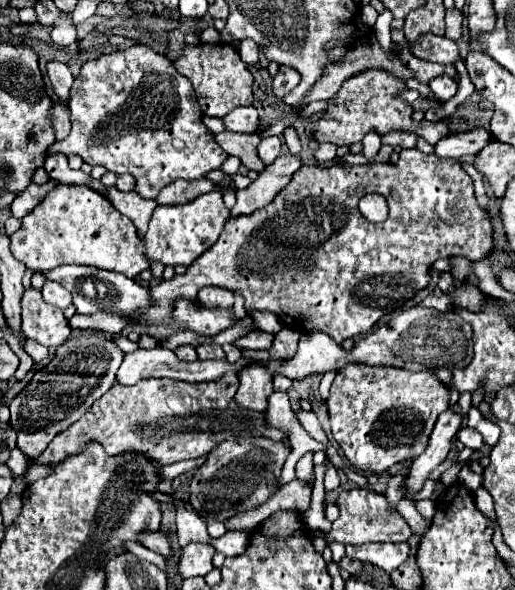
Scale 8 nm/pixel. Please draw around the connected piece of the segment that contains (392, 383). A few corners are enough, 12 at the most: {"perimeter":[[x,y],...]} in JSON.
{"perimeter":[[349,363],[327,407],[359,471],[425,451],[449,391],[429,369]]}

